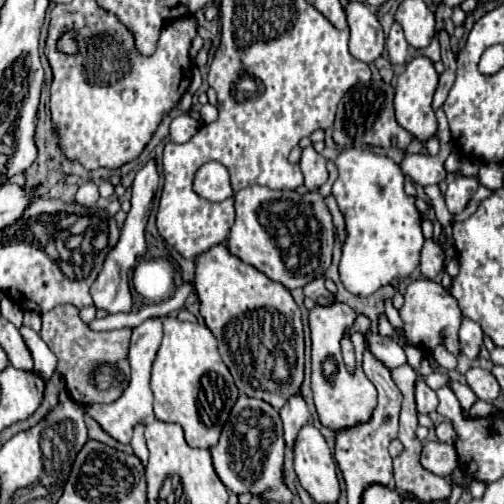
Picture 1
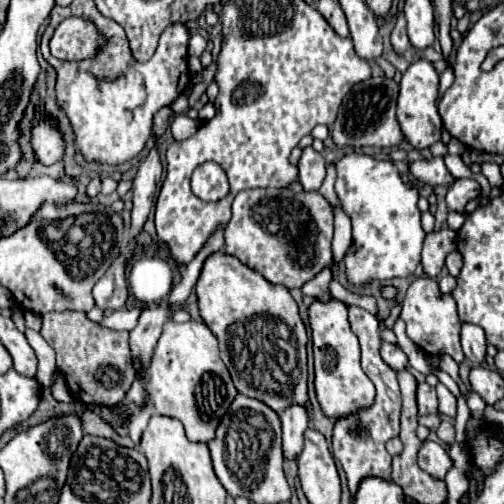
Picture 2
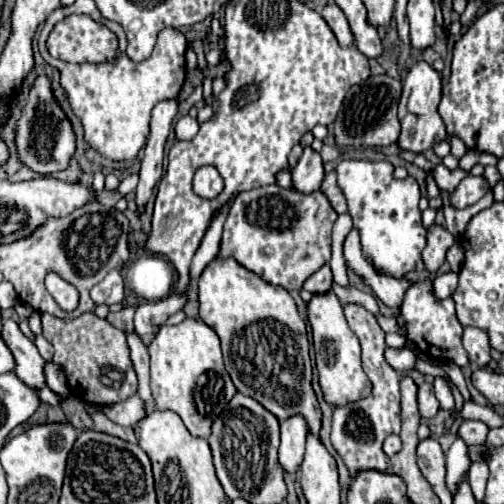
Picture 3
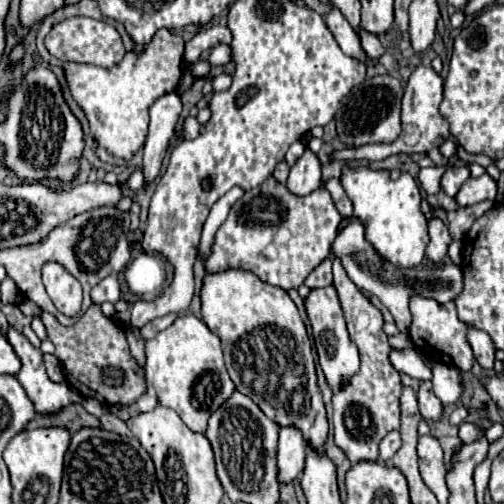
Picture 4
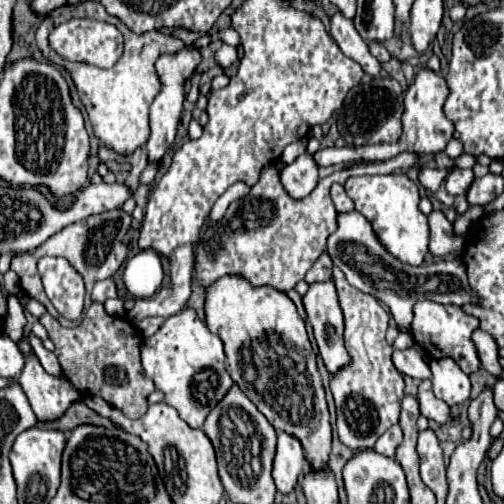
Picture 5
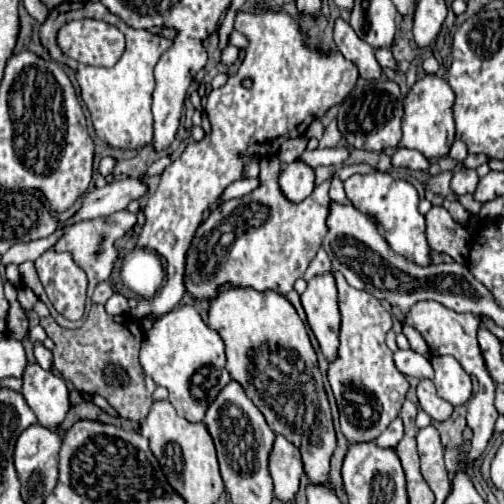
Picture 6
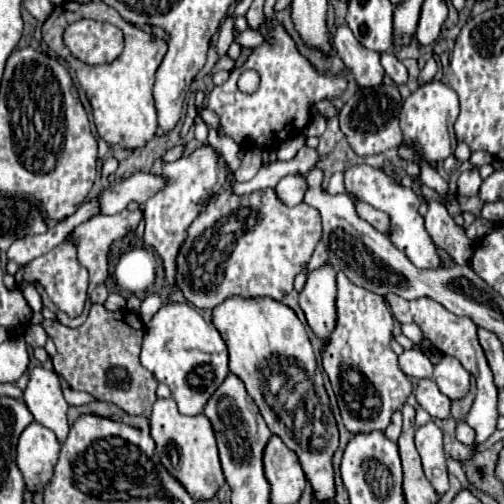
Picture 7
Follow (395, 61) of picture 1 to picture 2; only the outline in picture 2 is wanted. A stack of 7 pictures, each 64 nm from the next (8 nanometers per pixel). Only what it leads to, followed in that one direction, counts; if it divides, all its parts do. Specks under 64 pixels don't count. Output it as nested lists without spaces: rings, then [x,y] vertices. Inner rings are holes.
[[[402,12],[398,14],[396,26],[394,26],[394,30],[392,30],[392,46],[394,46],[394,50],[396,50],[398,54],[402,54],[402,52],[410,46],[408,34],[406,34],[406,18],[404,18]]]

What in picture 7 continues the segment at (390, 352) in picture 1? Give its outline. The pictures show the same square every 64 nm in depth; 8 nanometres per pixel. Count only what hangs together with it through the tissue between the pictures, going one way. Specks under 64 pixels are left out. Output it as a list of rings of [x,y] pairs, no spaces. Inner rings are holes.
[[[416,346],[412,350],[404,350],[400,354],[398,364],[400,364],[400,370],[412,378],[432,378],[432,372],[434,372],[434,366],[428,360],[428,356]]]

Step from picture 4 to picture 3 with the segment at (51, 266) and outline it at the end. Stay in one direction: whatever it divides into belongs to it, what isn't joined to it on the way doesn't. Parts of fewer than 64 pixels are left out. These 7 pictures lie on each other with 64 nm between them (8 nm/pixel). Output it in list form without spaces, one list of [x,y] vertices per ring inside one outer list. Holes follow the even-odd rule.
[[[48,272],[48,276],[46,276],[46,290],[52,294],[52,298],[56,300],[56,304],[64,312],[72,312],[72,310],[78,308],[80,294],[78,294],[76,286],[72,286],[64,278],[60,278],[56,272]]]

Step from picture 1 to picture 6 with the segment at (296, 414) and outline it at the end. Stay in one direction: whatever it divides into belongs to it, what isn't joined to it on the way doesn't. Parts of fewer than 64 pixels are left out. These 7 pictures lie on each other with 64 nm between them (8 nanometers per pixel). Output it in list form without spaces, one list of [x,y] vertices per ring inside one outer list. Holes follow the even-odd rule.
[[[276,436],[270,458],[268,470],[274,480],[274,496],[282,502],[290,502],[296,498],[302,478],[302,460],[296,446],[288,444],[284,436]]]

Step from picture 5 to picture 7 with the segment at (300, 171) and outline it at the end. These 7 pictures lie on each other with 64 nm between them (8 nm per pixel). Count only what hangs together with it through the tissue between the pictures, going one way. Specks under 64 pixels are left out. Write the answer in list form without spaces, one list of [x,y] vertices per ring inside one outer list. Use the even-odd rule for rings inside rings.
[[[290,174],[290,176],[286,176],[278,182],[274,192],[276,192],[276,196],[282,204],[296,206],[304,198],[304,178],[296,176],[296,174]]]

